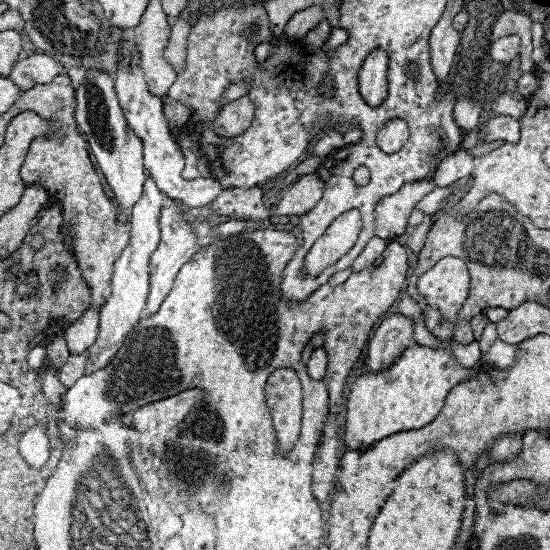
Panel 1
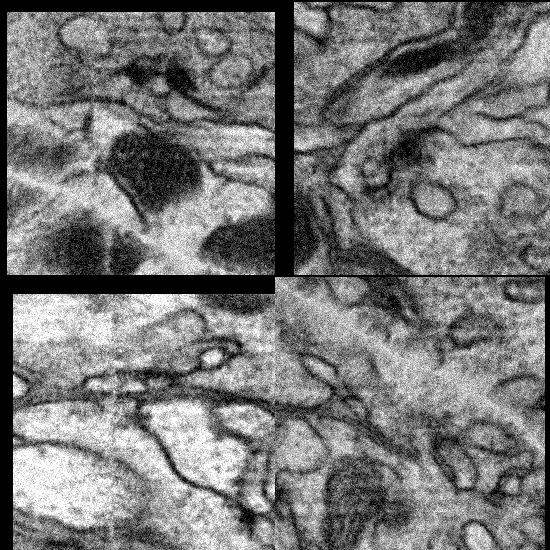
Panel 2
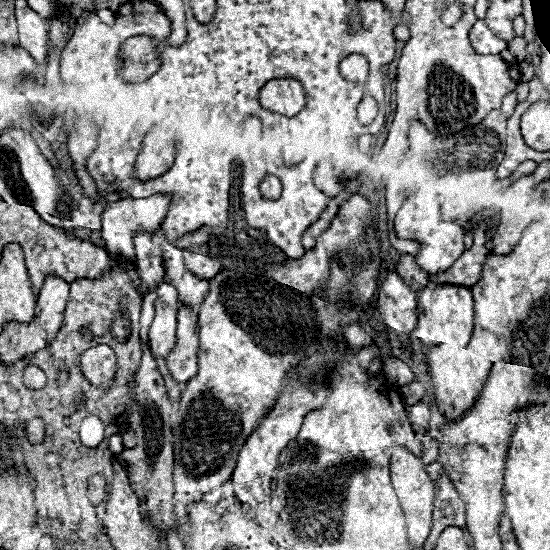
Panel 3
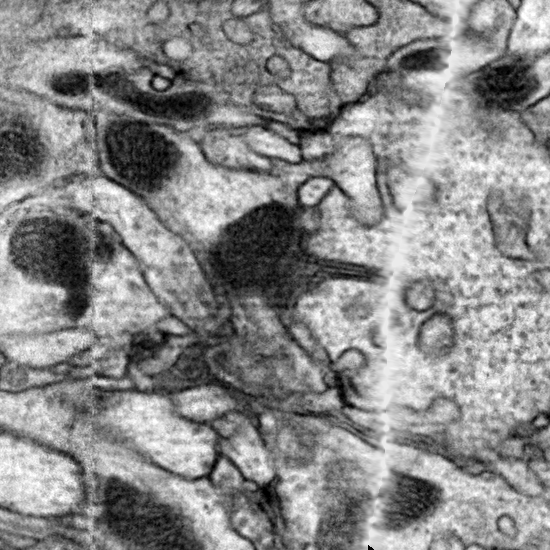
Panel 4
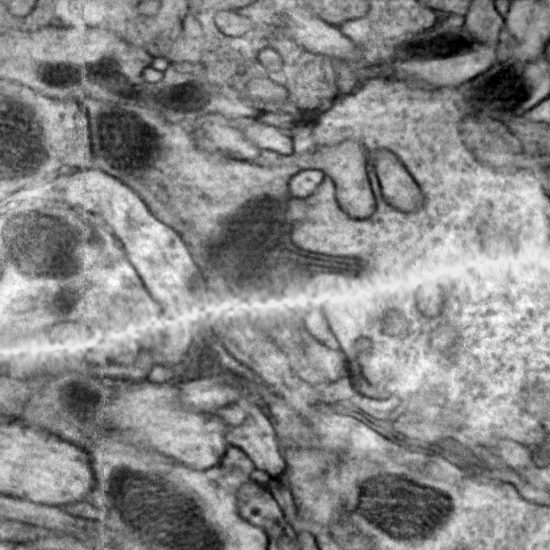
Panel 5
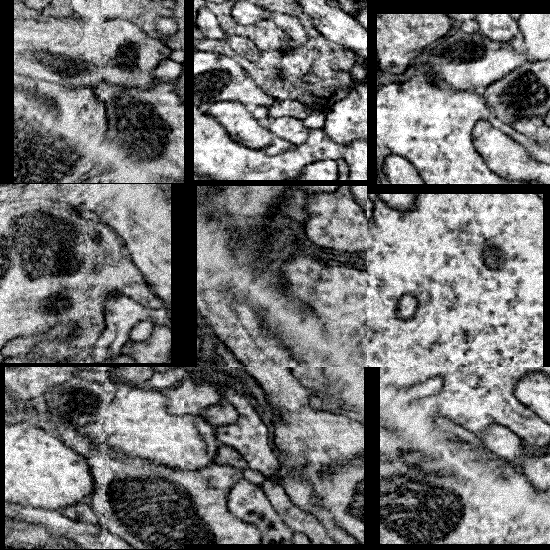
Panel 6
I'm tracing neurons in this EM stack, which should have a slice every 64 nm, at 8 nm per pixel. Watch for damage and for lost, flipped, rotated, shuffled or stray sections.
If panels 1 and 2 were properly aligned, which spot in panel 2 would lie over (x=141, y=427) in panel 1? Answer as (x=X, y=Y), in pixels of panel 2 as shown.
(x=98, y=184)

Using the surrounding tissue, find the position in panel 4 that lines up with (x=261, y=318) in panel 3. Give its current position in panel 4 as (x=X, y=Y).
(x=246, y=239)

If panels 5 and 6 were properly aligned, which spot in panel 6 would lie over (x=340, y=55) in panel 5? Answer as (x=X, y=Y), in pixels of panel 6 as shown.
(x=354, y=45)

